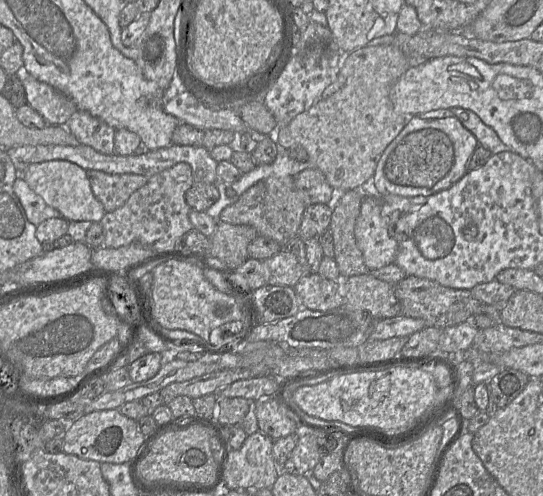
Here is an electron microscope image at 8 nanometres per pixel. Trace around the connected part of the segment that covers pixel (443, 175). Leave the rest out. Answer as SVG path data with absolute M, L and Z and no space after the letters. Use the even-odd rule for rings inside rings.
M450 109L416 114L382 153L364 193L416 197L446 190L468 172L467 162L477 146L476 137Z

